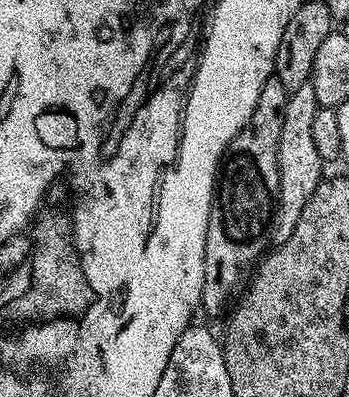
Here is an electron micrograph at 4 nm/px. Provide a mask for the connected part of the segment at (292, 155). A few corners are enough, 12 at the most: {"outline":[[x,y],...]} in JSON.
{"outline":[[310,83],[290,90],[279,144],[273,237],[293,235],[324,180]]}

